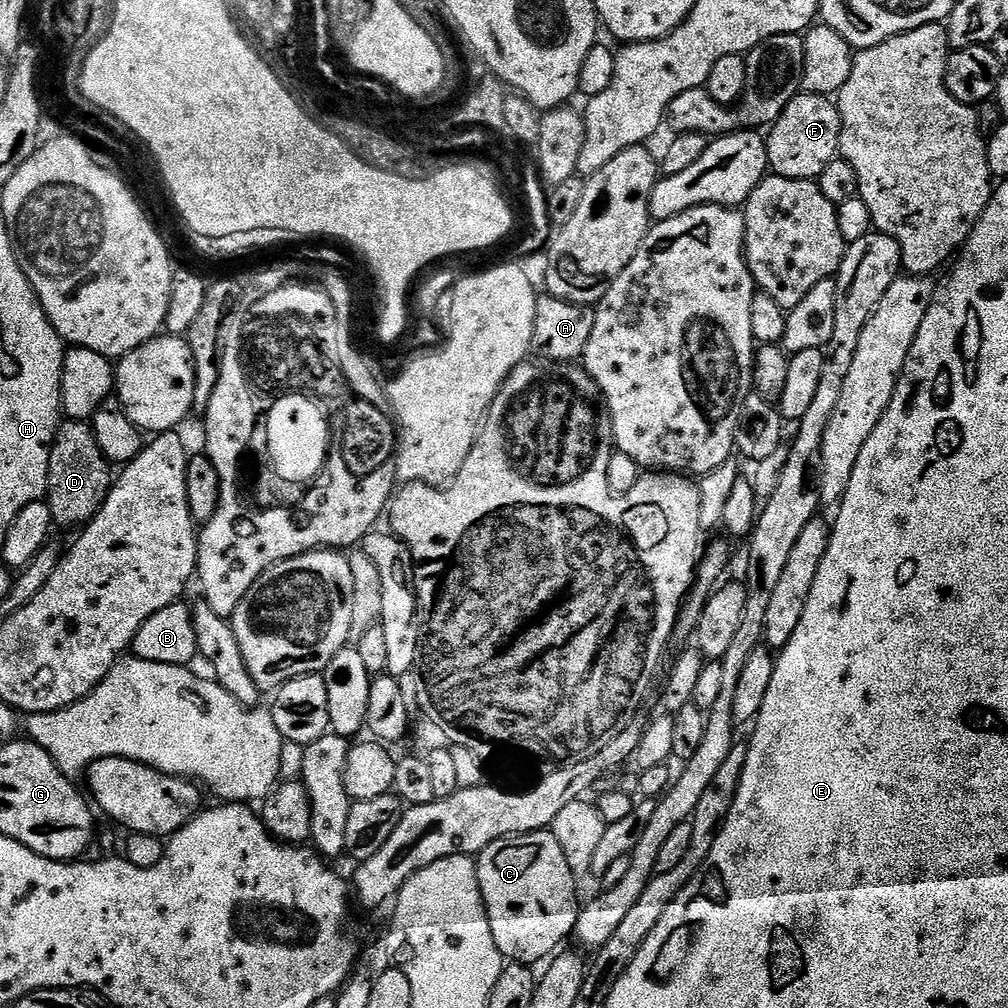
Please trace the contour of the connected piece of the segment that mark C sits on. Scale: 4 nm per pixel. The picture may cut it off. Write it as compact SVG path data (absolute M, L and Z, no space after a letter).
M552 831L526 832L522 836L507 836L505 840L495 840L479 853L476 873L480 883L480 893L488 911L490 930L505 961L529 966L535 965L535 960L547 961L561 947L559 944L567 936L569 939L575 933L576 919L580 916L582 907L582 900L576 897L578 877L571 872L562 846L559 845Z

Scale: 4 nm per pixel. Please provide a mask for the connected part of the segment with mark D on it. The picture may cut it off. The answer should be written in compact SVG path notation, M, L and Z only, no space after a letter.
M65 419L56 429L56 441L50 450L48 467L48 494L46 503L57 529L72 528L75 524L87 525L100 512L112 491L114 472L102 454L92 433L91 423Z

